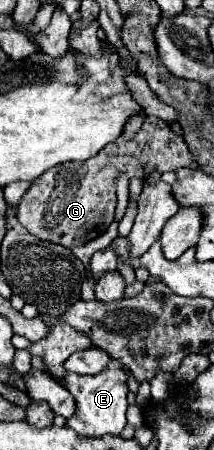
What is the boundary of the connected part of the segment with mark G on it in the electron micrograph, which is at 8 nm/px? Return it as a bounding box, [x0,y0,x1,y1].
[17,117,195,247]

